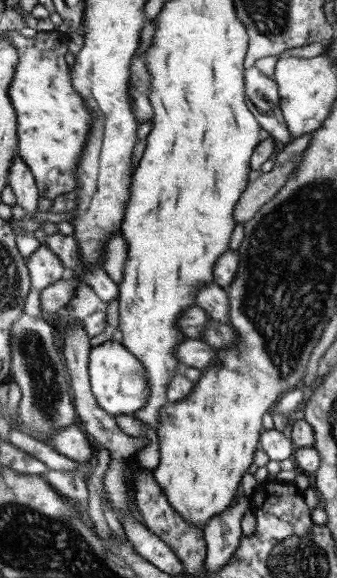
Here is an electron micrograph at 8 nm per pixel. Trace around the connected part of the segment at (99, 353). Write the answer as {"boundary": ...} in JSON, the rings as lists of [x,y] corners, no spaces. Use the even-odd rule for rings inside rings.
{"boundary":[[[118,337],[92,349],[91,382],[102,410],[111,415],[136,415],[151,402],[152,382],[147,365]]]}

